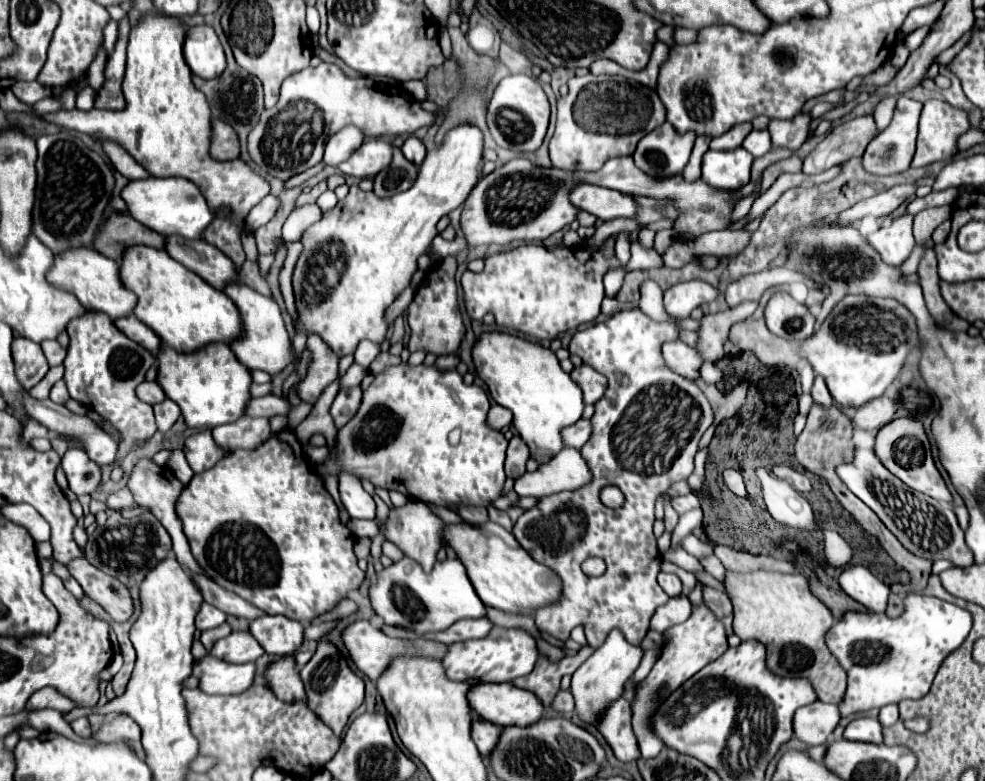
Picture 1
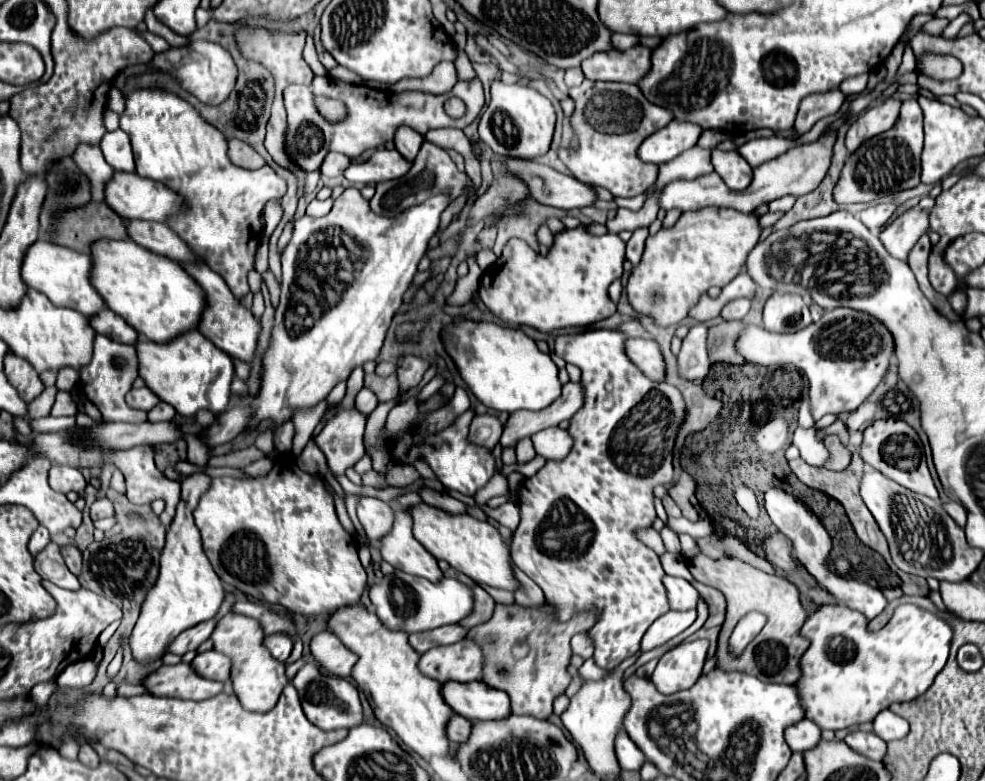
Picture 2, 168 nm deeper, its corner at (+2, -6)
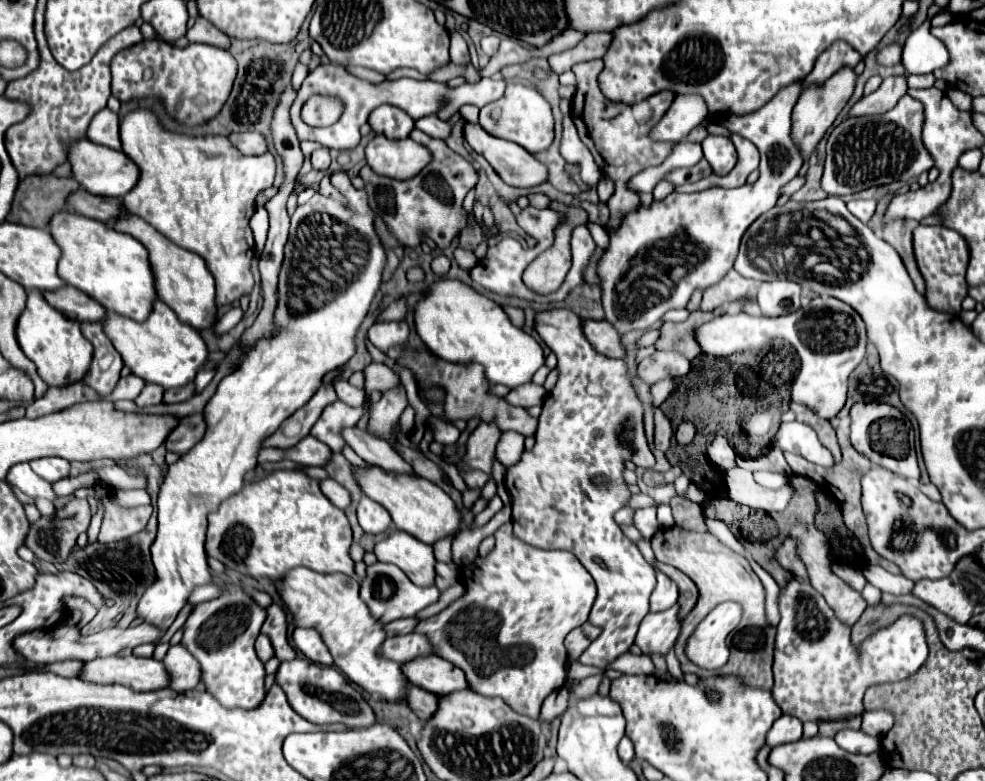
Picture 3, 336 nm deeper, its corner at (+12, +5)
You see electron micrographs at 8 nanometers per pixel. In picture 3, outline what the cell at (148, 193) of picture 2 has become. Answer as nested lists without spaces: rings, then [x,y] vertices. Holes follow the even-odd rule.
[[[80,140],[78,144],[72,144],[68,162],[72,164],[74,178],[80,182],[80,186],[96,196],[112,196],[112,198],[126,196],[140,180],[140,168],[124,152],[92,144],[90,140]]]

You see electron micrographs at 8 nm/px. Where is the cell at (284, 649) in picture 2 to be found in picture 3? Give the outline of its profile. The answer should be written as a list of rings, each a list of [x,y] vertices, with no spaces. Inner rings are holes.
[[[260,634],[256,638],[256,654],[260,656],[262,662],[266,662],[266,660],[270,660],[274,656],[274,648],[272,648],[272,644],[270,644],[270,640],[268,640],[266,634]]]

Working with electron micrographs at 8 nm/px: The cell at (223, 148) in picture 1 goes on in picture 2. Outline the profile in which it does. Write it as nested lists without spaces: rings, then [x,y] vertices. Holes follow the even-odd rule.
[[[238,139],[228,141],[228,155],[230,155],[232,163],[236,163],[238,167],[244,167],[244,169],[258,169],[258,167],[266,165],[266,161],[260,153],[256,153],[248,143],[242,143]]]

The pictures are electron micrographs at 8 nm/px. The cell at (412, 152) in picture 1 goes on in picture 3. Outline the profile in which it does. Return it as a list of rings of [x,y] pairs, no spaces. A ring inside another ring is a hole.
[[[380,106],[370,114],[368,124],[376,134],[388,136],[390,140],[404,140],[414,128],[414,120],[396,106]]]

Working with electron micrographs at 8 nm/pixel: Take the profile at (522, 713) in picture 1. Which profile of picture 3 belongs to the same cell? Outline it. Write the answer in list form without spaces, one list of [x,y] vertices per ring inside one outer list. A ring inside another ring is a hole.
[[[424,656],[404,664],[404,674],[414,686],[424,688],[436,696],[446,696],[458,690],[468,690],[470,684],[464,672],[440,656]]]

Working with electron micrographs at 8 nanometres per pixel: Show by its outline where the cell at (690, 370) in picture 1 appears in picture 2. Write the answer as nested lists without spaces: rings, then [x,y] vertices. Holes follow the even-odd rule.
[[[626,339],[628,359],[650,379],[660,381],[664,377],[664,359],[656,341],[652,339]]]

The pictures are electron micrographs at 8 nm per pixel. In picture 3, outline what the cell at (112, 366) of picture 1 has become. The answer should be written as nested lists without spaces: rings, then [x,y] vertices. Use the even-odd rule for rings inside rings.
[[[82,322],[80,330],[86,336],[86,340],[94,346],[94,358],[92,358],[90,370],[86,372],[82,382],[88,384],[90,388],[94,388],[100,396],[104,396],[110,390],[114,390],[124,362],[122,362],[120,354],[114,350],[112,342],[108,340],[104,326],[100,322],[86,322],[86,324]]]

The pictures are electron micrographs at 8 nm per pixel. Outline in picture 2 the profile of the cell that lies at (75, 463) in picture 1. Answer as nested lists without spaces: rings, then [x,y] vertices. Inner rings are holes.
[[[52,467],[50,469],[50,487],[54,491],[60,491],[60,493],[70,493],[70,491],[76,491],[80,493],[84,487],[86,487],[86,481],[82,477],[82,473],[78,469],[72,469],[72,467]]]

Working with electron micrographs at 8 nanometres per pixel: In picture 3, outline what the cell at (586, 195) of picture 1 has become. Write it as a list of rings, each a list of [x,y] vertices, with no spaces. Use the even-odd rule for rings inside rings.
[[[466,124],[464,136],[470,142],[470,146],[492,164],[492,168],[496,170],[496,174],[506,184],[518,186],[518,188],[534,188],[534,186],[540,186],[540,184],[544,184],[548,180],[548,168],[540,160],[536,160],[536,156],[530,154],[526,148],[522,148],[522,146],[518,146],[514,142],[506,142],[502,138],[494,138],[492,134],[488,134],[478,124]]]

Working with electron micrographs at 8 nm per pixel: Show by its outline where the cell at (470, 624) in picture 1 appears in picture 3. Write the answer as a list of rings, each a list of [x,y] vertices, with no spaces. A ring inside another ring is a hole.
[[[400,618],[400,620],[394,620],[390,624],[386,624],[386,634],[388,636],[398,636],[398,634],[408,634],[408,632],[414,632],[418,624],[418,618]]]

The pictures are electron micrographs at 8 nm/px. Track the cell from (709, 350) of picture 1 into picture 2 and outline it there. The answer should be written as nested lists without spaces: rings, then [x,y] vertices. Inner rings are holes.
[[[696,323],[682,341],[682,349],[678,353],[678,375],[686,381],[702,381],[708,375],[710,361],[706,353],[706,335],[708,327],[704,323]]]

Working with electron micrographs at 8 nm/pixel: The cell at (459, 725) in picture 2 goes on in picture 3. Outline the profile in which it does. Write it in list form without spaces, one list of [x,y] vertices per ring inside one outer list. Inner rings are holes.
[[[412,686],[410,692],[408,692],[408,704],[416,712],[418,718],[428,722],[438,710],[438,696],[432,694],[432,692],[426,692],[426,690],[420,690],[420,688]]]

